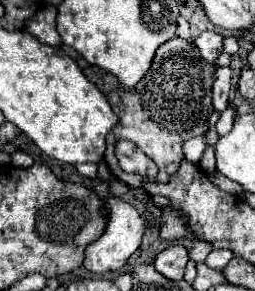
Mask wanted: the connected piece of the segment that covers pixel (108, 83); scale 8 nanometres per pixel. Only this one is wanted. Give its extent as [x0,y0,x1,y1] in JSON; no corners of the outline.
[83,37,215,187]

